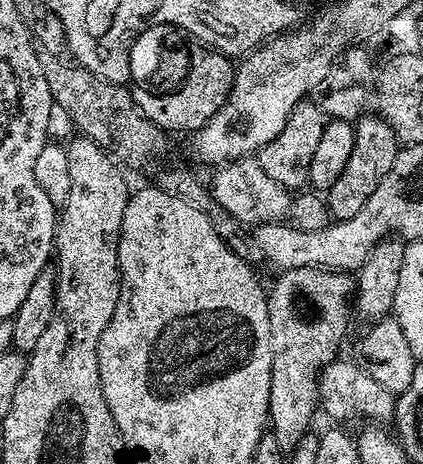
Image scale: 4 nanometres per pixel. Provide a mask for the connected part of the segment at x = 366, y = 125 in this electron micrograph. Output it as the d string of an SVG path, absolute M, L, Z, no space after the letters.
M366 114L354 124L352 155L344 165L340 178L336 178L336 182L332 182L328 190L328 207L334 220L347 220L352 218L352 214L360 211L360 206L364 206L364 202L368 202L368 197L374 193L376 186L380 186L384 174L392 170L392 162L396 162L399 147L397 134L381 115Z

